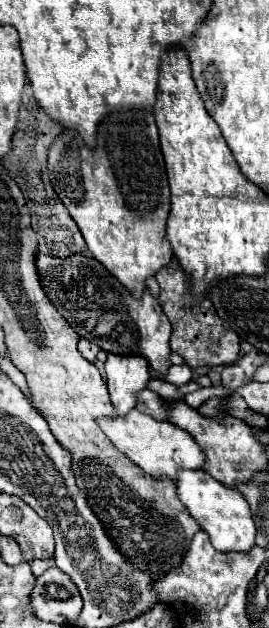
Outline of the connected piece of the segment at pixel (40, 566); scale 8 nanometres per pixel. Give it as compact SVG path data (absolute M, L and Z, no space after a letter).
M54 558L45 560L35 559L34 561L29 562L29 564L34 576L39 577L46 569L55 566L55 561Z

